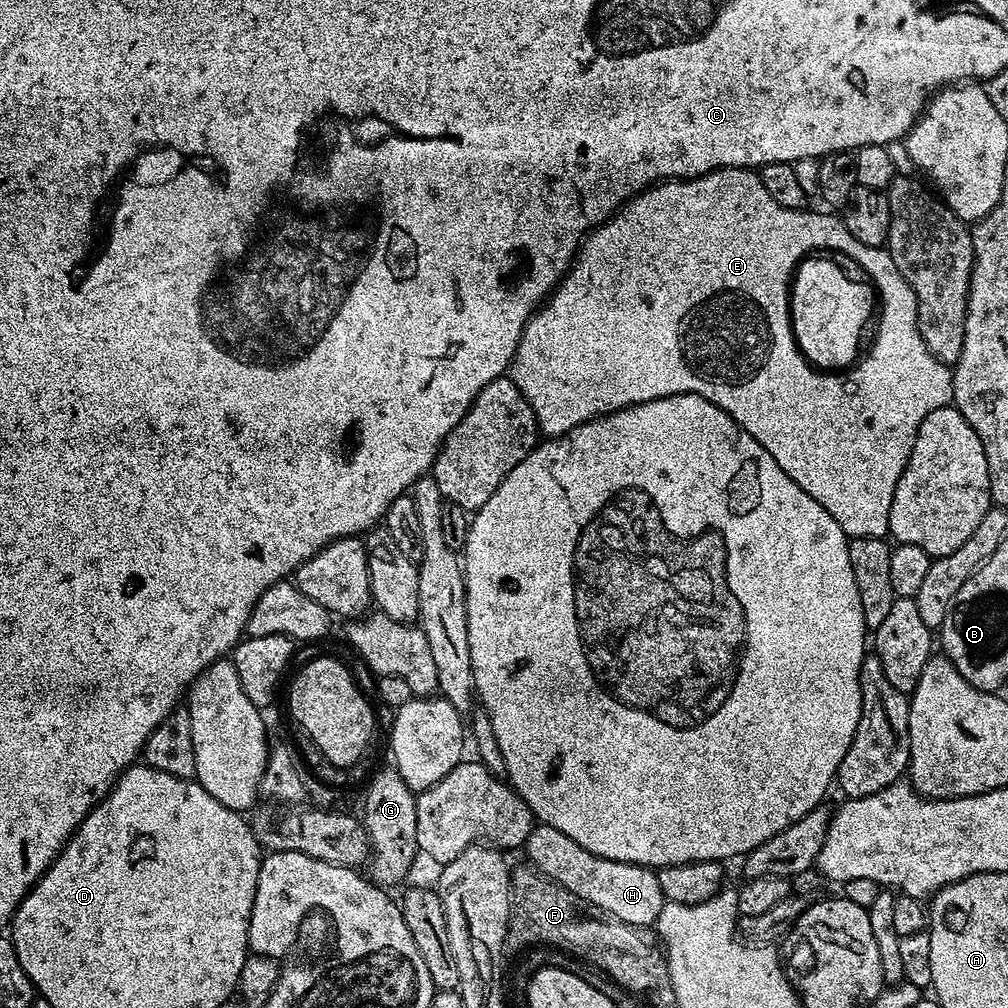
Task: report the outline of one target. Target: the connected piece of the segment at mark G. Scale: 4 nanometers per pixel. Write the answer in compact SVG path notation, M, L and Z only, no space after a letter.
M387 767L371 777L373 780L366 792L362 823L369 840L369 877L373 883L390 888L390 885L398 883L409 872L419 848L416 794L406 786L405 780L393 767Z

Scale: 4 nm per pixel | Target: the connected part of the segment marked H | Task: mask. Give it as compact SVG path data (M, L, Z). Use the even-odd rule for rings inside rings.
M537 823L522 848L528 851L527 863L537 872L570 890L570 894L574 894L585 905L593 904L588 906L613 920L644 930L647 924L648 927L655 925L658 914L662 914L662 906L666 901L662 886L658 886L656 872L651 868L630 862L614 862L610 858L590 854L590 850L582 850L574 838L562 834L562 830L554 830L554 826L549 824Z

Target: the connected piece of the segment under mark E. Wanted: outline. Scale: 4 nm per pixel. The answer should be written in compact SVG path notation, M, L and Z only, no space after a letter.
M719 168L713 172L706 173L705 176L694 176L691 180L674 180L669 178L661 183L653 184L650 188L645 188L639 196L634 196L625 202L610 219L605 220L597 228L593 228L584 237L580 250L577 252L575 260L572 261L572 267L564 273L563 280L552 289L552 295L543 301L540 307L532 313L532 317L526 322L526 326L522 330L522 338L518 342L518 350L512 359L510 375L512 381L518 386L518 390L522 390L526 402L530 402L530 406L536 415L537 429L548 438L565 436L570 430L595 420L597 416L606 416L610 412L617 412L620 408L629 408L632 404L641 404L642 402L657 400L658 398L666 398L679 392L698 394L702 398L714 402L714 406L726 410L726 414L730 414L730 418L734 418L734 422L738 422L738 426L742 426L746 430L746 434L750 434L758 442L762 442L762 446L766 446L767 452L770 453L770 458L774 458L774 462L778 462L778 466L782 466L782 470L786 470L786 474L790 474L790 478L794 478L794 482L798 482L798 486L802 486L802 490L806 490L806 494L810 494L810 498L814 498L814 502L818 502L818 506L822 506L826 510L826 514L830 514L830 518L834 518L834 522L838 522L838 526L842 526L842 530L849 538L854 536L887 537L889 535L888 527L890 526L890 502L894 502L894 486L898 486L898 478L902 478L902 470L906 470L906 462L914 450L916 431L922 426L926 414L930 414L939 408L949 407L952 404L952 368L942 363L938 358L934 358L934 354L928 352L926 342L922 340L922 334L918 330L916 304L886 304L884 306L884 332L880 332L880 344L876 344L876 352L872 352L872 360L868 360L868 364L864 364L864 368L860 368L860 372L852 372L852 376L812 376L812 372L808 372L808 368L804 368L804 364L800 364L800 356L796 356L796 348L792 348L792 336L788 336L788 316L784 316L784 276L788 276L788 268L792 268L792 260L796 260L796 256L800 256L800 252L804 252L806 248L819 244L844 248L846 252L852 252L852 256L856 256L857 260L860 260L868 268L869 272L872 272L878 284L880 282L908 284L907 282L902 282L902 274L898 274L898 266L894 266L894 258L890 258L890 254L884 248L862 246L862 242L858 242L858 238L854 238L854 234L850 234L850 230L846 230L844 221L839 215L829 214L827 211L824 211L825 213L808 211L778 206L778 202L774 202L774 198L770 198L770 193L767 192L766 186L762 186L759 171L750 168Z

